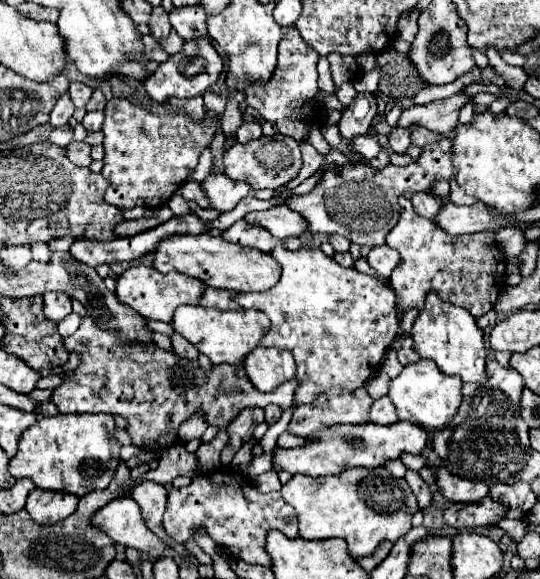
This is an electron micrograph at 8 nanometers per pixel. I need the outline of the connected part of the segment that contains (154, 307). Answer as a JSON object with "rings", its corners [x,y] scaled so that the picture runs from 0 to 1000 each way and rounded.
{"rings":[[[254,458],[254,461],[239,461],[231,465],[220,478],[217,478],[217,492],[213,492],[213,509],[228,527],[239,527],[243,534],[250,534],[257,544],[265,544],[269,551],[287,551],[287,554],[317,554],[320,551],[320,537],[346,523],[346,527],[365,527],[372,516],[380,492],[369,482],[335,475],[335,472],[309,472],[298,475],[287,461],[269,461],[269,458]]]}

